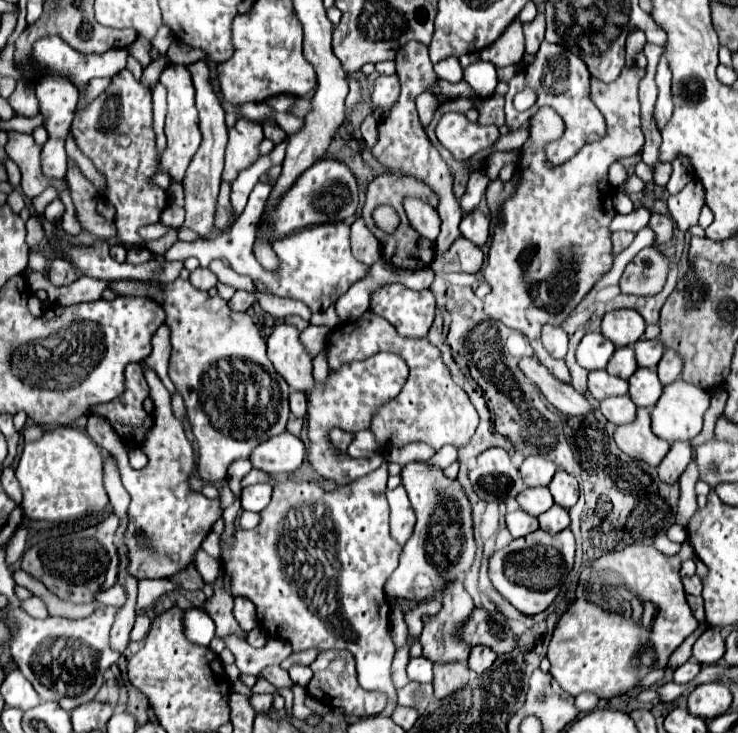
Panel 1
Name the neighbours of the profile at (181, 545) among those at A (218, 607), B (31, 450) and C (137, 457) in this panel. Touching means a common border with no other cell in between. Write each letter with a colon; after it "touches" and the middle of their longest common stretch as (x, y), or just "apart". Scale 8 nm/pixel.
A: apart
B: touches (95, 442)
C: touches (144, 454)

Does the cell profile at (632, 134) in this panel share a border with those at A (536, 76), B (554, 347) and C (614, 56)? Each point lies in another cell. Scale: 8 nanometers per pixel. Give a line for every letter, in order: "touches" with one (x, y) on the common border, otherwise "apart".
A: touches (604, 120)
B: touches (541, 341)
C: touches (608, 81)

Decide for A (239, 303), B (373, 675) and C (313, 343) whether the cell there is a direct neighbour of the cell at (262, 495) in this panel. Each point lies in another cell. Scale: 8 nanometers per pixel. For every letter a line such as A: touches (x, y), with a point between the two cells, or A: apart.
A: apart
B: touches (269, 500)
C: apart

